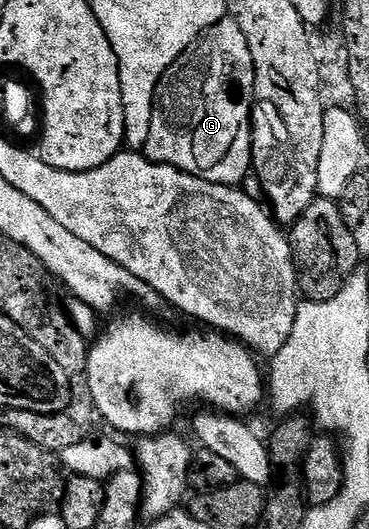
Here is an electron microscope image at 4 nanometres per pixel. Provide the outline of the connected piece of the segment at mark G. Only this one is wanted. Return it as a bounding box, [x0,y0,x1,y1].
[144,18,254,186]

